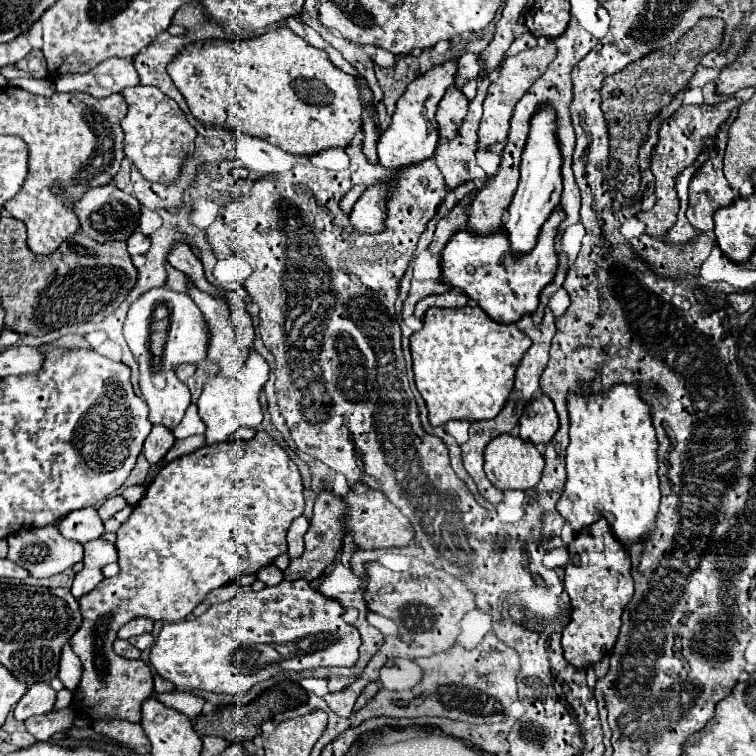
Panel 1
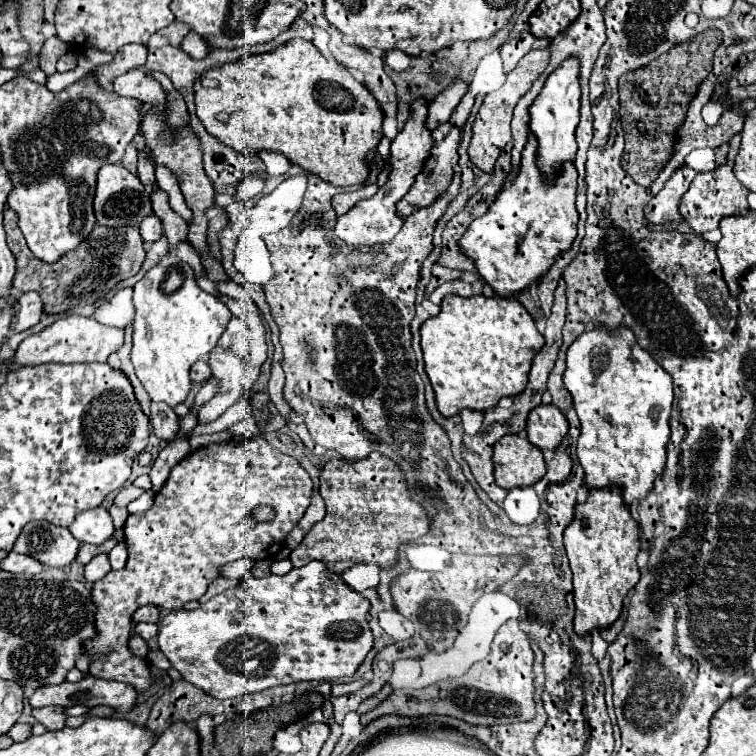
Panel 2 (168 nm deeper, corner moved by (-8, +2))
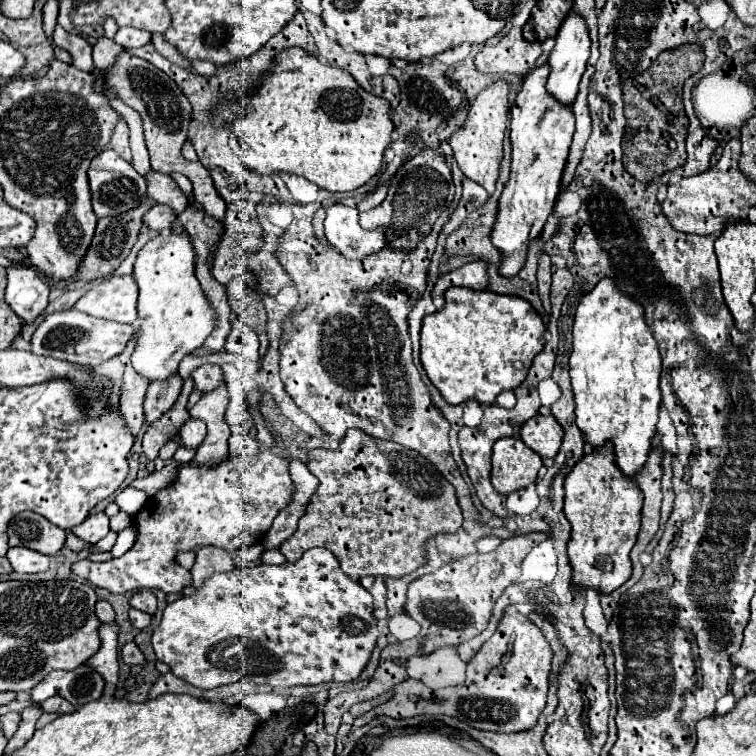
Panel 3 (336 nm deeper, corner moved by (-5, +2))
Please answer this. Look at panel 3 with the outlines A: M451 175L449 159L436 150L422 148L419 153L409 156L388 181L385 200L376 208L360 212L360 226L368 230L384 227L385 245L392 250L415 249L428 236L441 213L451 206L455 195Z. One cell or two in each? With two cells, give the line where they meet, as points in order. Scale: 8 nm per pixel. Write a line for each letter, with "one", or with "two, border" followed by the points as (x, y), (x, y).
A: one

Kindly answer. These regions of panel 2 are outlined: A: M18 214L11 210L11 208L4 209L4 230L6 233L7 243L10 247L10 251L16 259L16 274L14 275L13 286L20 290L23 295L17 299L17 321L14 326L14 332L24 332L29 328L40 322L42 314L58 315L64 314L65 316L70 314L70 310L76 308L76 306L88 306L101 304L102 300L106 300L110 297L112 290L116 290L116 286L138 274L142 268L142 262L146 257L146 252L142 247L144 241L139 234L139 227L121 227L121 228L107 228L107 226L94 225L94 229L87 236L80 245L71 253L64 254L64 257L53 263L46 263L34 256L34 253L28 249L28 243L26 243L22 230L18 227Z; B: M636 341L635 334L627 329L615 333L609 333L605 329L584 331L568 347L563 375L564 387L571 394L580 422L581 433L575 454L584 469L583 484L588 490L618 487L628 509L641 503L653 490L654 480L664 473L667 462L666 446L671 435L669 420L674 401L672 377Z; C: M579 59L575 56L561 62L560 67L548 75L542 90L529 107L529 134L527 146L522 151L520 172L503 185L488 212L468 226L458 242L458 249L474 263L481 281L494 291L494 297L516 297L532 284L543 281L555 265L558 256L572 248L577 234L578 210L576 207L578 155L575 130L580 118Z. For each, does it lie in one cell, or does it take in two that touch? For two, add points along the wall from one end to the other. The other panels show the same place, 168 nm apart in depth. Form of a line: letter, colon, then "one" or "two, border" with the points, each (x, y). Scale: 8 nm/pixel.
A: two, border (23, 293), (29, 290), (35, 291), (41, 300), (43, 312)
B: one
C: two, border (531, 132), (536, 140), (535, 163), (546, 182), (551, 182), (568, 160), (575, 162)

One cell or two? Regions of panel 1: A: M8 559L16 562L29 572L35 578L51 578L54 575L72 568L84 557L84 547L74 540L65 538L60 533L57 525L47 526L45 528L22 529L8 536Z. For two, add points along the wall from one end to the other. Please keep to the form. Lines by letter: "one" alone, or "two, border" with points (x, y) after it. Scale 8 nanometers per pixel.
A: one

